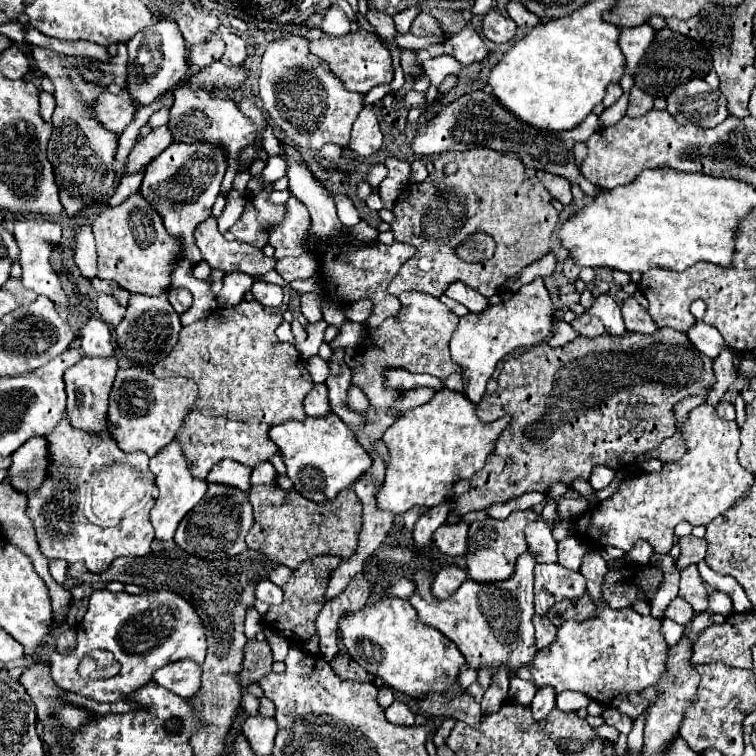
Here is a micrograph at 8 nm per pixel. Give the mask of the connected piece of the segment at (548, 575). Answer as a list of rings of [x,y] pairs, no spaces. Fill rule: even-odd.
[[[537,564],[535,566],[535,604],[537,614],[545,616],[559,600],[577,598],[585,594],[585,578],[581,572],[557,572],[555,564]]]

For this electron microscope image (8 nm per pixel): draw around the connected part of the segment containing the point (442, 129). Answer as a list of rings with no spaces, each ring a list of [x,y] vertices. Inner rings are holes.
[[[473,90],[463,96],[459,96],[455,102],[451,102],[445,110],[439,112],[439,116],[425,126],[421,126],[419,134],[413,140],[415,152],[449,152],[449,150],[471,150],[471,148],[493,148],[497,152],[511,152],[519,156],[519,160],[525,164],[525,168],[545,170],[551,174],[559,174],[571,182],[577,182],[579,188],[595,198],[599,196],[599,186],[589,184],[589,180],[579,174],[573,148],[577,142],[587,142],[591,134],[599,130],[599,118],[595,114],[589,114],[577,128],[567,132],[543,132],[539,128],[531,128],[529,124],[519,124],[511,112],[507,112],[495,96],[491,96],[489,90]]]

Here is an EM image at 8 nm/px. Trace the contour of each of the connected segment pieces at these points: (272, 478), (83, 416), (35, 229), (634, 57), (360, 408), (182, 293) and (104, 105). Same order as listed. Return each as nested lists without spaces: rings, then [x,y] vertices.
[[[263,462],[261,466],[252,469],[250,476],[251,485],[275,485],[277,486],[277,476],[274,466],[270,462]]]
[[[83,356],[81,362],[71,366],[65,372],[65,386],[67,386],[67,420],[73,428],[89,432],[89,434],[105,434],[107,432],[107,404],[109,392],[117,374],[117,358],[87,358]]]
[[[21,216],[19,220],[15,220],[15,232],[13,234],[15,234],[15,240],[17,240],[19,248],[21,248],[19,264],[23,268],[23,278],[21,278],[23,286],[27,290],[33,290],[33,292],[41,294],[41,296],[51,298],[67,314],[69,312],[69,298],[67,298],[67,294],[61,288],[59,276],[55,274],[55,270],[49,264],[51,250],[47,246],[47,242],[59,242],[61,240],[61,226],[59,226],[59,222],[53,222],[53,220],[43,218],[43,216]]]
[[[645,24],[645,26],[635,26],[635,28],[623,28],[621,36],[619,36],[619,46],[627,58],[627,68],[631,72],[631,76],[637,74],[639,68],[639,60],[643,58],[643,52],[647,52],[647,48],[651,46],[651,40],[655,36],[655,28]]]
[[[352,386],[348,392],[347,405],[357,412],[367,412],[369,410],[369,400],[367,394],[357,386]]]
[[[173,288],[169,290],[169,302],[179,314],[183,314],[191,308],[193,297],[187,288]]]
[[[103,92],[95,104],[95,118],[111,132],[121,134],[135,118],[135,104],[131,104],[125,96],[115,96],[111,92]]]

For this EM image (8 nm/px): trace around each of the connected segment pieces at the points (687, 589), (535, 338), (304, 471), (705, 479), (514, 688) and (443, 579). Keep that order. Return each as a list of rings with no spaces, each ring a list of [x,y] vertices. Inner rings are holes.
[[[687,566],[685,570],[681,570],[679,596],[691,604],[695,614],[707,610],[707,588],[697,572],[697,566]]]
[[[535,278],[531,284],[519,288],[509,302],[489,306],[487,312],[481,314],[463,316],[451,338],[451,360],[463,370],[461,376],[465,384],[465,396],[477,404],[485,394],[485,384],[495,372],[497,362],[517,348],[529,348],[545,342],[551,334],[553,316],[555,306],[541,278]]]
[[[333,412],[323,418],[307,418],[305,422],[283,422],[271,428],[271,440],[281,450],[287,476],[293,480],[295,490],[317,504],[335,500],[341,490],[353,488],[355,480],[371,470],[371,456],[367,456],[355,434]]]
[[[701,404],[695,410],[691,410],[689,420],[685,424],[685,440],[687,440],[687,454],[677,460],[677,462],[667,462],[659,472],[651,474],[639,474],[635,478],[623,480],[619,490],[603,500],[597,506],[597,512],[587,512],[575,520],[575,532],[585,540],[595,546],[615,546],[625,552],[629,552],[639,540],[645,540],[653,546],[655,554],[665,554],[673,546],[673,530],[681,520],[691,522],[693,526],[707,526],[713,518],[723,514],[727,508],[731,508],[747,488],[753,486],[753,474],[747,472],[739,460],[737,460],[737,450],[739,450],[739,428],[735,422],[723,420],[717,416],[715,408]]]
[[[513,676],[513,680],[509,680],[509,698],[519,704],[529,706],[535,692],[537,692],[537,688],[533,688],[533,684],[521,680],[519,676]]]
[[[443,566],[433,578],[433,596],[437,600],[447,600],[463,582],[467,580],[467,572],[459,566]]]

